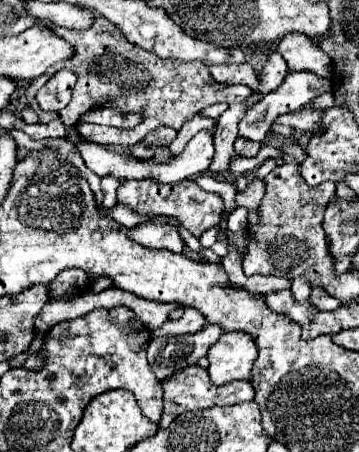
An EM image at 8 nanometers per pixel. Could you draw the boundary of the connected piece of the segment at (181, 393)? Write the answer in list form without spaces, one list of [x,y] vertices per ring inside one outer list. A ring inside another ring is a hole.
[[[189,365],[181,371],[175,371],[171,377],[165,377],[161,381],[163,385],[163,391],[165,391],[165,409],[163,409],[163,417],[159,421],[159,427],[165,429],[169,427],[169,423],[181,415],[183,411],[195,411],[195,409],[207,409],[207,407],[223,407],[223,405],[237,405],[237,403],[245,403],[249,399],[253,399],[255,391],[251,387],[251,383],[247,381],[235,381],[233,385],[213,385],[209,381],[209,375],[207,375],[207,369],[199,367],[199,365]]]

